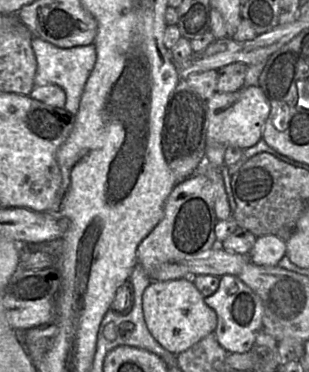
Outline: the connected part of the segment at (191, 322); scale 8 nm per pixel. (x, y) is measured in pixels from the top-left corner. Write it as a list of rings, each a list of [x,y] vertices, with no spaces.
[[[192,279],[152,280],[143,293],[142,303],[149,332],[161,346],[176,356],[215,332],[217,315],[205,303],[205,297],[196,288]]]

